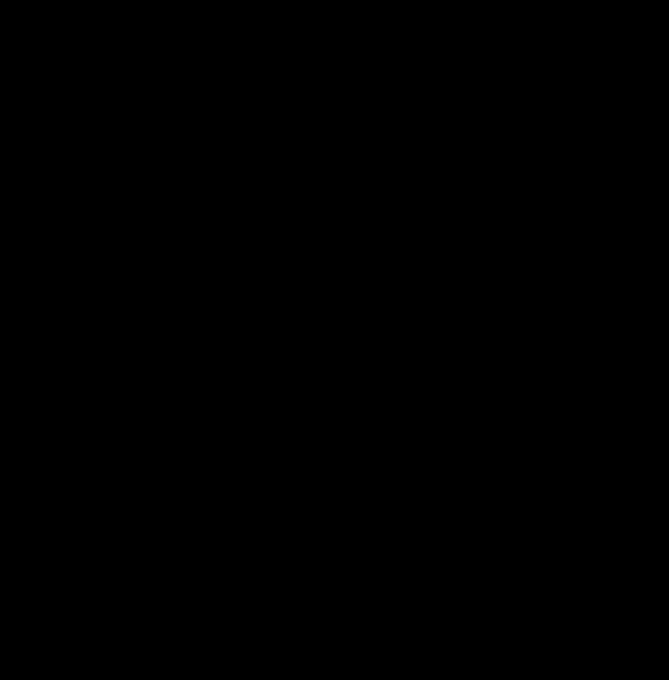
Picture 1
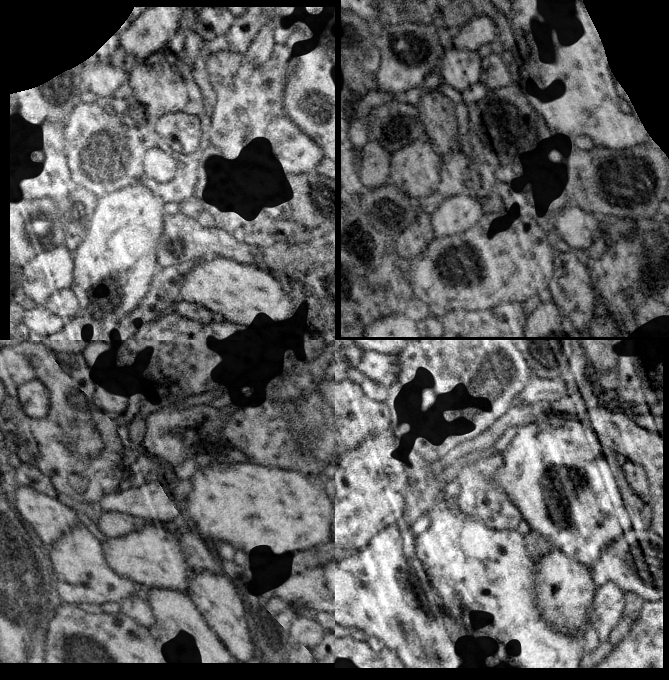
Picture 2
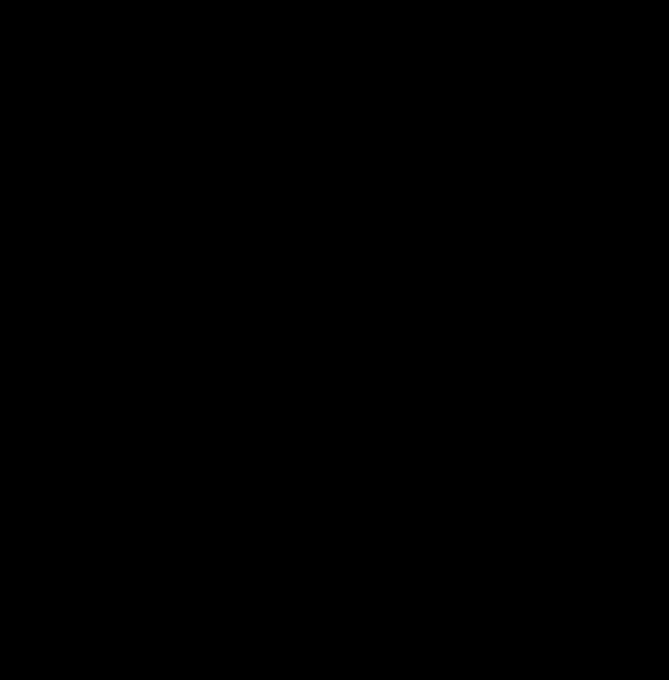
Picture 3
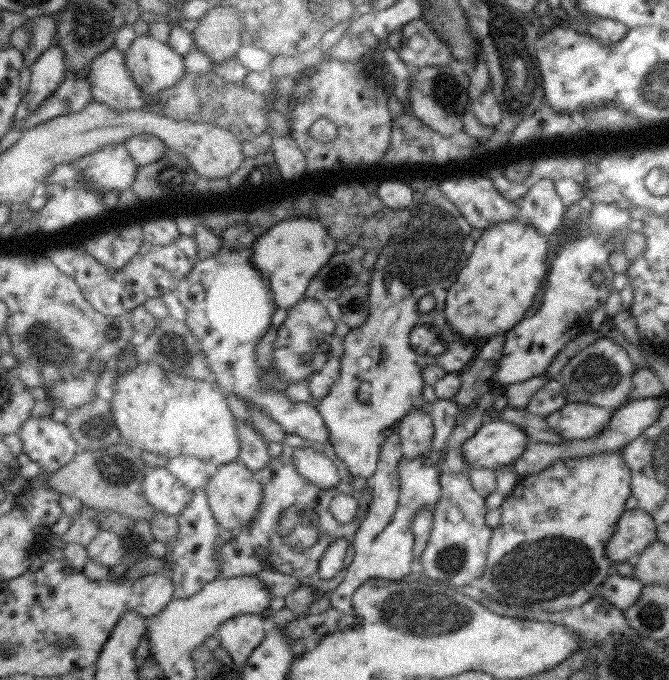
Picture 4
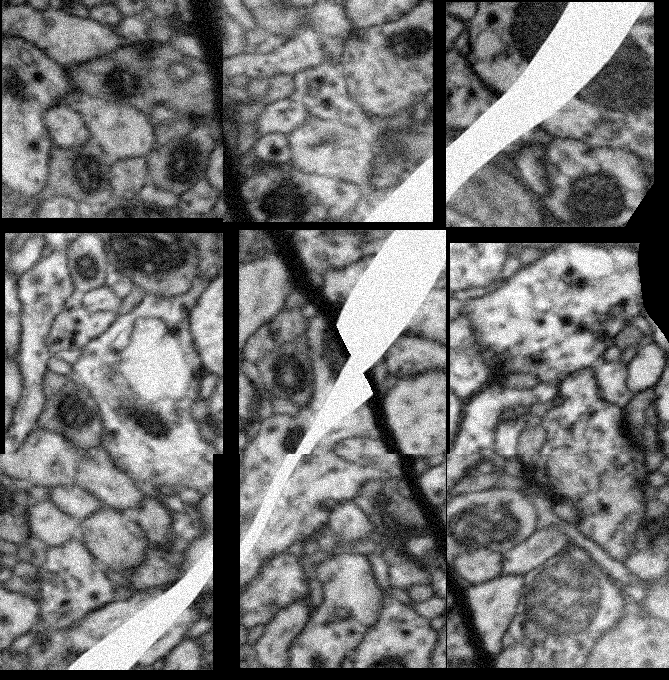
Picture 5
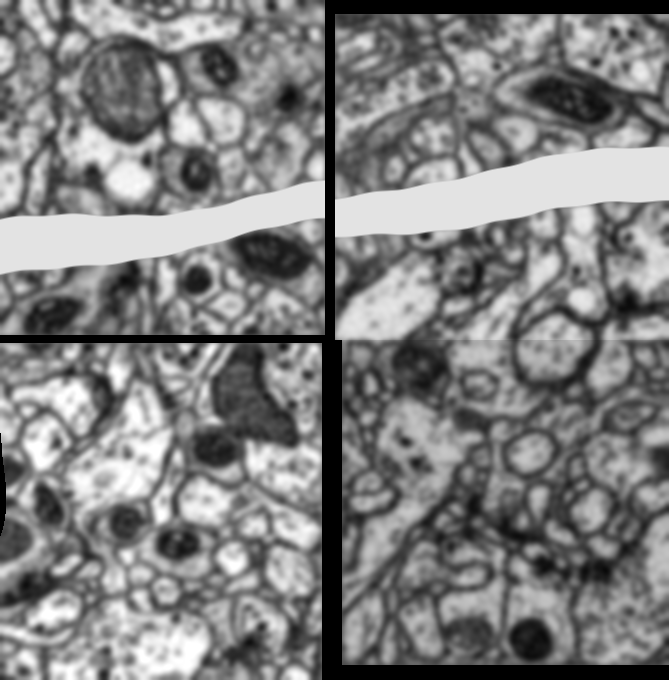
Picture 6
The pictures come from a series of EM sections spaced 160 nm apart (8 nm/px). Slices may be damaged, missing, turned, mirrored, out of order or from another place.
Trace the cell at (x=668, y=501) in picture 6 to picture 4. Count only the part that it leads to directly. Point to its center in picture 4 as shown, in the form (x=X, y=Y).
(x=576, y=421)

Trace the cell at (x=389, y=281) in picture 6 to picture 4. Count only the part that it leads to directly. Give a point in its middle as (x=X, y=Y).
(x=289, y=256)

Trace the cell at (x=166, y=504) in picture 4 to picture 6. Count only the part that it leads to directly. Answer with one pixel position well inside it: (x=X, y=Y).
(x=232, y=557)

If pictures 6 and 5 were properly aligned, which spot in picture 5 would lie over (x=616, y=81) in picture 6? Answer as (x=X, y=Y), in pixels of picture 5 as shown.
(x=511, y=164)

